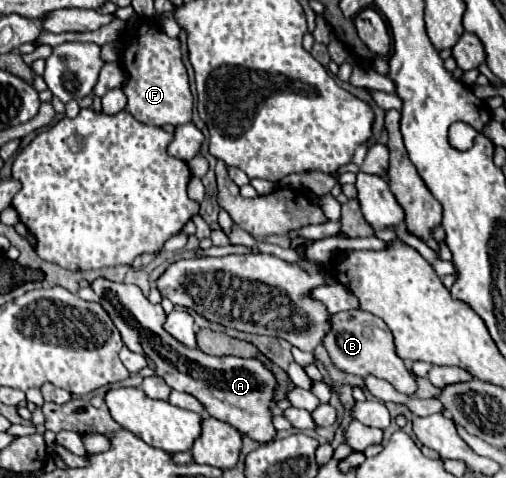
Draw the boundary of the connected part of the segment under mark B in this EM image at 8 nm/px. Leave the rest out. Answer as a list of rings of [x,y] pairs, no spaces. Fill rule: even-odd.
[[[344,310],[344,312],[332,314],[330,330],[324,336],[322,344],[328,350],[332,362],[344,372],[358,374],[358,376],[372,374],[376,378],[388,380],[402,394],[412,394],[416,390],[412,372],[394,352],[394,342],[392,342],[392,334],[388,326],[374,314],[368,314],[364,310]]]

